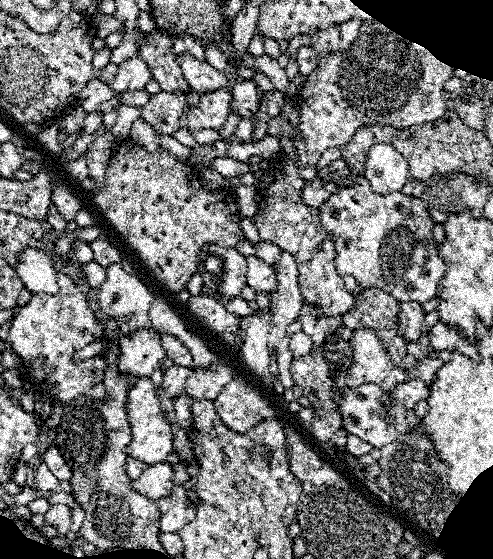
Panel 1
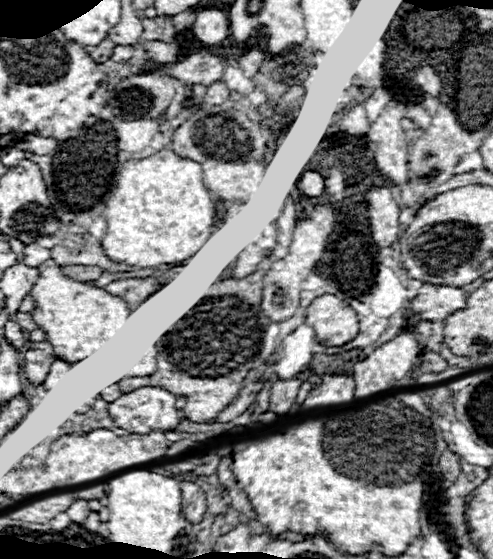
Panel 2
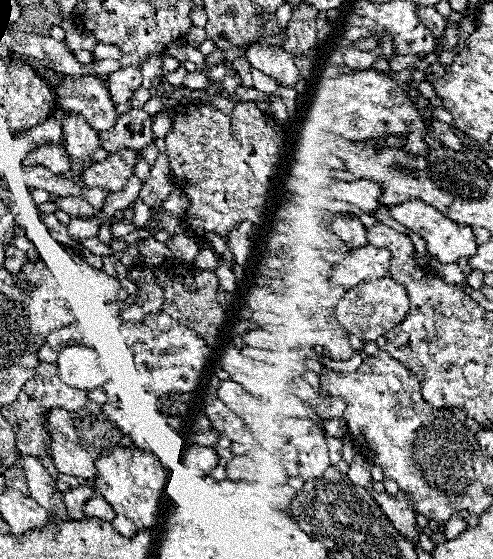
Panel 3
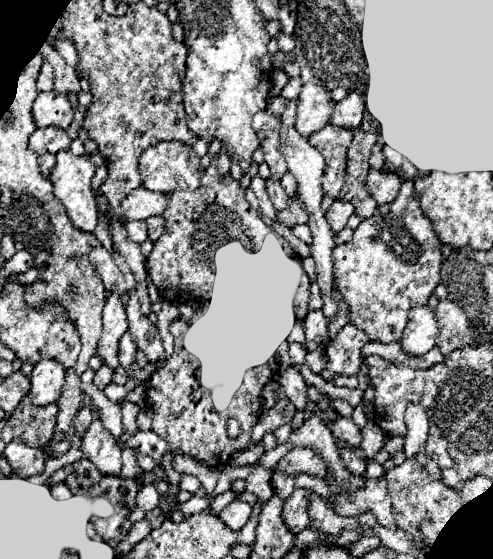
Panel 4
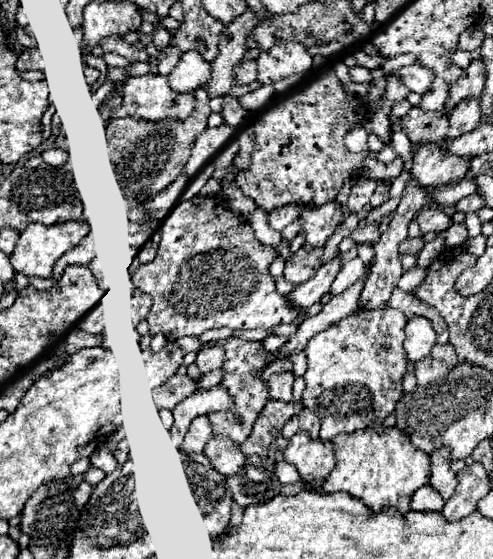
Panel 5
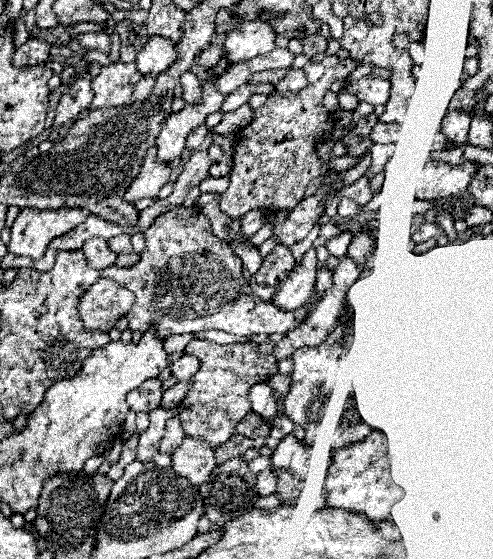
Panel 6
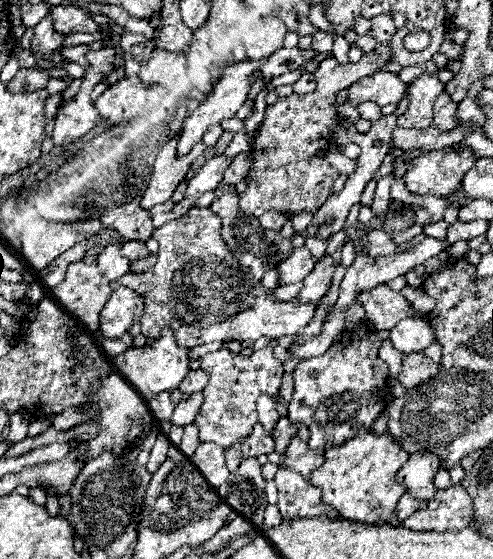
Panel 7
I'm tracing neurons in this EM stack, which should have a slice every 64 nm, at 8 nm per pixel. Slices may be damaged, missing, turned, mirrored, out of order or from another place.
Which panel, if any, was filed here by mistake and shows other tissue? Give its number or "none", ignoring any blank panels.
2

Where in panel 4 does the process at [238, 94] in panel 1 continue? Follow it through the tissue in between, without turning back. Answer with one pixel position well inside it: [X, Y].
[353, 463]

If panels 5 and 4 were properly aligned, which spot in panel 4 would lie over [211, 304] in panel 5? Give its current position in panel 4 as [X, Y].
[236, 230]

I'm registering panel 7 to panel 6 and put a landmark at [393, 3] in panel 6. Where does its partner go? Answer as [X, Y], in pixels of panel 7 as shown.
[409, 4]

